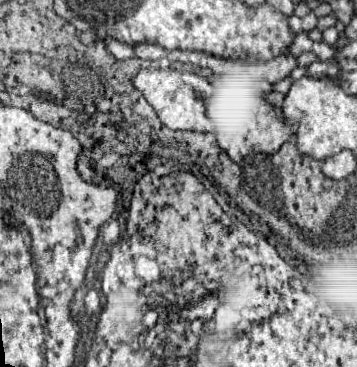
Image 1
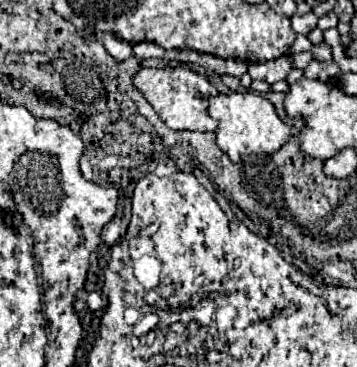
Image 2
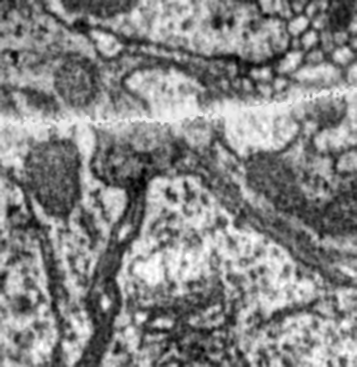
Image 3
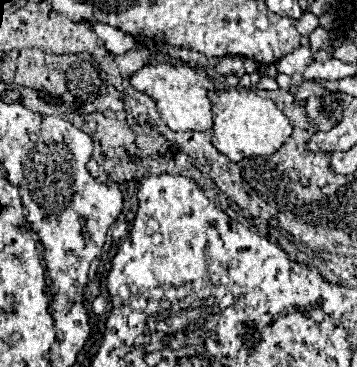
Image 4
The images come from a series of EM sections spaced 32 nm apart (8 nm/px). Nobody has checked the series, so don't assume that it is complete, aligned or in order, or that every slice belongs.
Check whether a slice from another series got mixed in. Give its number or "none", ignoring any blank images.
none

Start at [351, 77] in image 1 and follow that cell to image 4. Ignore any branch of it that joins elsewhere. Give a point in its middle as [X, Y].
[352, 87]

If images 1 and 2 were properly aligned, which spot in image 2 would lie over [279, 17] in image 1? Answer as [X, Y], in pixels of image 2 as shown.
[279, 17]

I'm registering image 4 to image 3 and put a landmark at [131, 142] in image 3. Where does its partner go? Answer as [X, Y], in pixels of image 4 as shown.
[123, 145]

